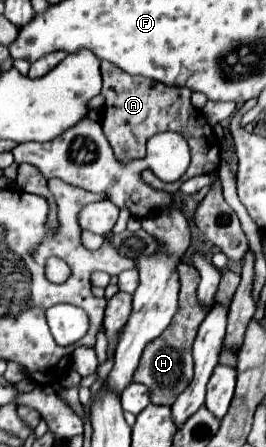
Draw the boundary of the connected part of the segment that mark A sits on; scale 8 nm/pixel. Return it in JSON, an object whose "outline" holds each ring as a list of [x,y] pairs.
{"outline":[[[102,61],[102,81],[104,81],[104,85],[102,85],[100,93],[104,95],[104,107],[100,109],[102,111],[100,125],[102,125],[104,135],[106,135],[118,161],[128,163],[132,159],[142,159],[146,155],[146,139],[160,131],[176,131],[188,141],[190,155],[192,155],[188,171],[176,183],[164,183],[152,171],[142,171],[140,177],[146,185],[150,185],[152,189],[166,191],[166,193],[176,193],[180,189],[180,185],[184,181],[188,181],[190,177],[218,169],[220,141],[214,135],[208,121],[204,119],[202,111],[192,107],[192,103],[190,103],[192,91],[190,89],[166,87],[166,85],[160,85],[158,81],[148,81],[146,77],[128,75],[120,67],[116,67],[108,61]]]}

